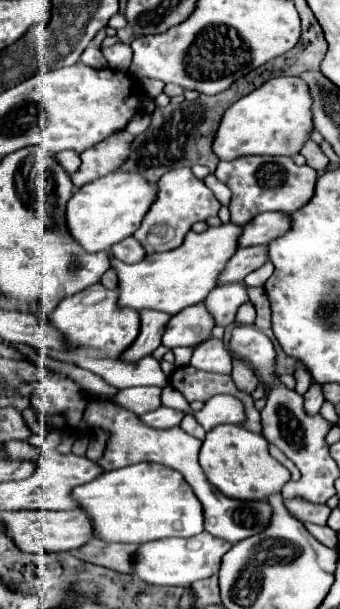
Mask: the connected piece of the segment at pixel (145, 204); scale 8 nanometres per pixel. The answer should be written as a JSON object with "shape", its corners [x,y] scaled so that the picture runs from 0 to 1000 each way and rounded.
{"shape":[[[321,284],[285,297],[268,297],[221,310],[197,333],[197,379],[244,402],[256,415],[321,409],[332,399],[391,386],[415,369],[421,353],[438,346],[456,327],[456,310],[403,284]]]}

